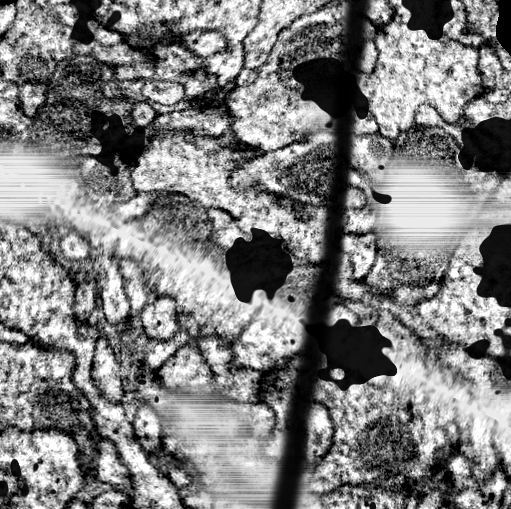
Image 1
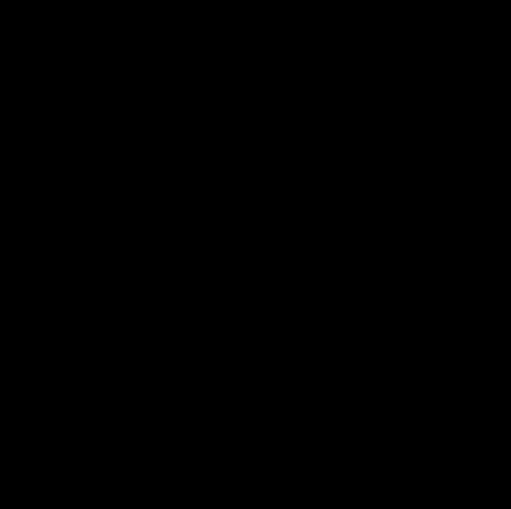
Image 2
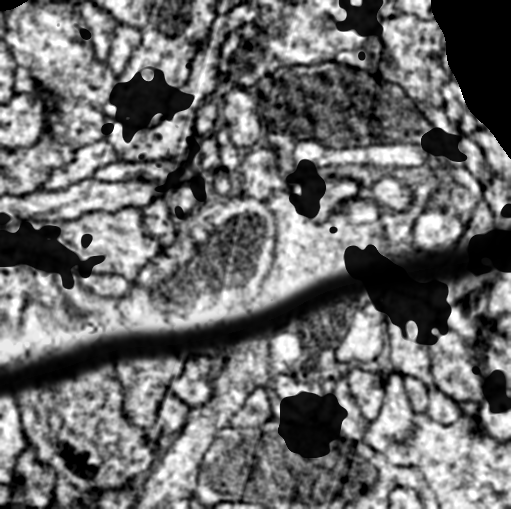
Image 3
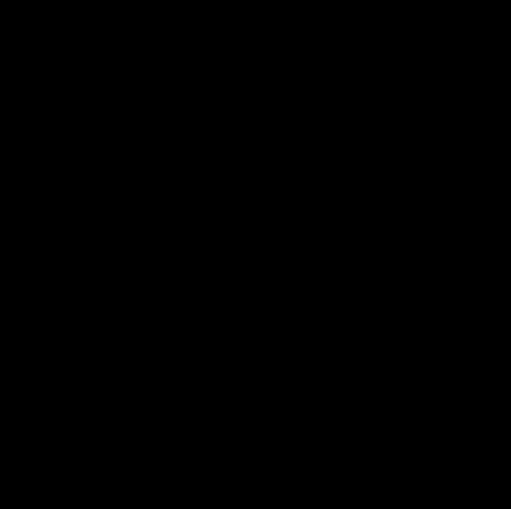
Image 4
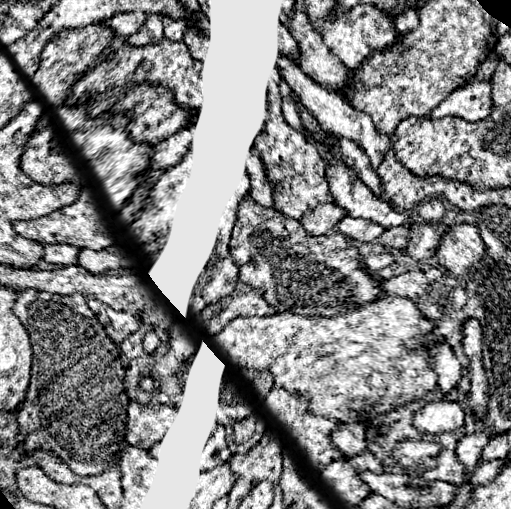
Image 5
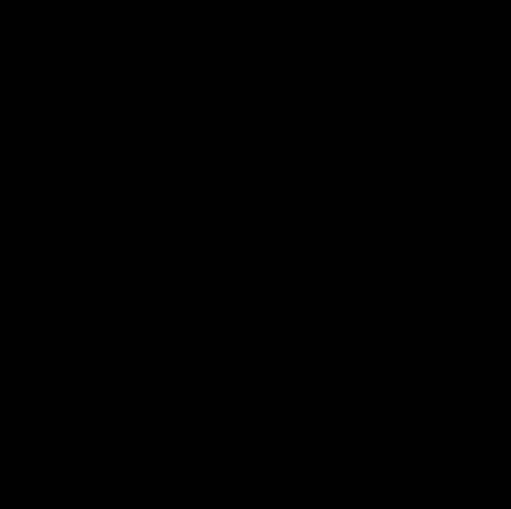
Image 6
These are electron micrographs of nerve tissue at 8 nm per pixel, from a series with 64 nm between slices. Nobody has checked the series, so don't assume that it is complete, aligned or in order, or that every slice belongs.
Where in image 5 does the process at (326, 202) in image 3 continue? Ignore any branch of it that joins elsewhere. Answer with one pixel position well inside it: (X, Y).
(447, 367)

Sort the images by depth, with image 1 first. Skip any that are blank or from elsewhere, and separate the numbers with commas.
1, 5, 3

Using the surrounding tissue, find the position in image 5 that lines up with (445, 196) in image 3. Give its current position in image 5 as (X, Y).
(448, 450)

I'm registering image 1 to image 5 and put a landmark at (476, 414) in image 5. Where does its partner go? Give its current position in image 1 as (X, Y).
(131, 86)

